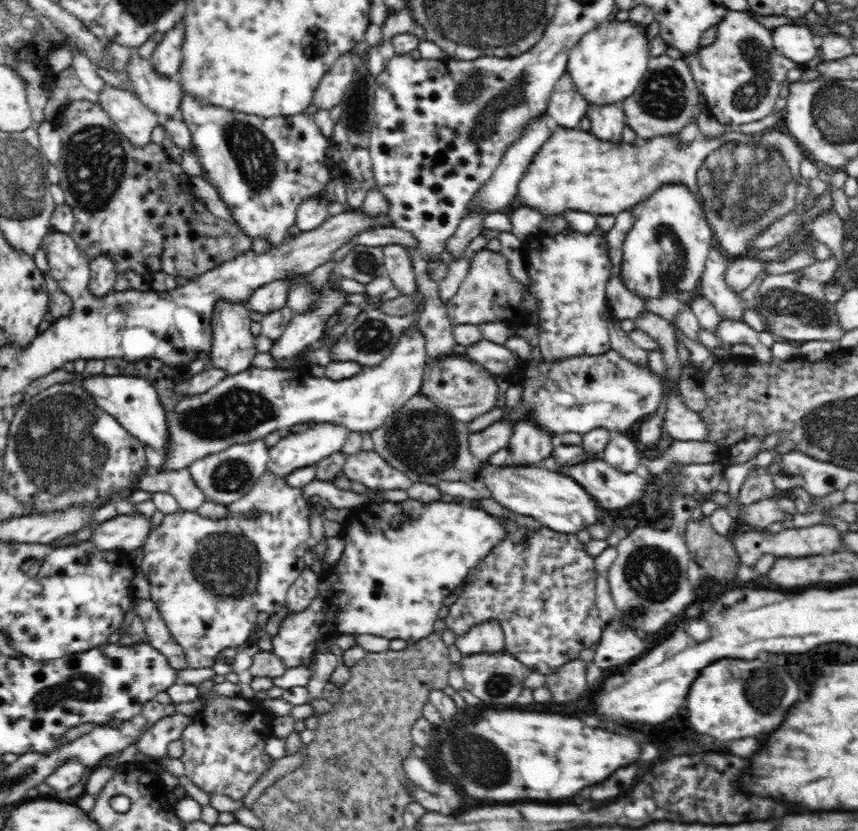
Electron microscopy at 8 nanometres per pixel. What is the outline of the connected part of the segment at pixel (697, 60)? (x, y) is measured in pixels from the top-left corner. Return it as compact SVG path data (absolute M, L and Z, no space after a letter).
M728 10L716 24L716 40L698 52L682 57L694 77L699 93L705 97L706 110L722 124L736 129L740 124L762 120L774 108L786 74L800 66L774 48L770 29L747 12Z

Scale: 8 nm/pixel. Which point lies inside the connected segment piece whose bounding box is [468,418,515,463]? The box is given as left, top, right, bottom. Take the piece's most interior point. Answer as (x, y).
(483, 444)

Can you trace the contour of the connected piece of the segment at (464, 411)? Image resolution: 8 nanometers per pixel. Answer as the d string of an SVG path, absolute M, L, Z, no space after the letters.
M448 355L442 360L431 360L424 370L421 393L430 398L443 412L463 423L468 423L496 408L499 398L495 376L478 362L464 356Z

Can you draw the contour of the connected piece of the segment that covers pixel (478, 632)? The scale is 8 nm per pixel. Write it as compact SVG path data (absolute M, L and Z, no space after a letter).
M482 621L472 627L465 635L456 637L455 645L462 656L474 653L493 653L504 651L504 631L500 621Z

